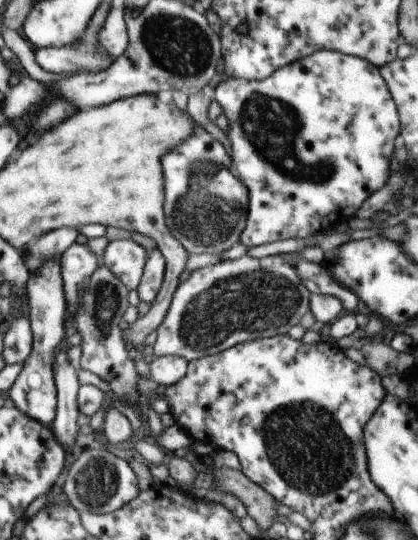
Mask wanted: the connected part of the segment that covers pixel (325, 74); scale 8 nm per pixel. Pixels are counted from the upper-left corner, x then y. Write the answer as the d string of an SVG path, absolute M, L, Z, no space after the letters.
M314 52L298 64L280 67L259 81L222 79L211 91L228 123L232 171L249 189L249 220L240 234L247 247L287 238L306 238L354 217L364 199L384 186L392 142L398 134L397 105L380 68L340 52Z

